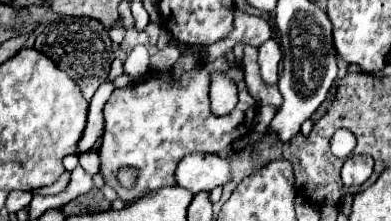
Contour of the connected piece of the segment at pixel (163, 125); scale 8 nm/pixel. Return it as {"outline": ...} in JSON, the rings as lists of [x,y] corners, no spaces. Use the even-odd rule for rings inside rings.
{"outline":[[[223,57],[215,59],[215,61],[207,61],[201,63],[197,67],[193,67],[191,71],[183,73],[183,77],[173,79],[171,77],[171,69],[163,69],[163,71],[151,71],[149,77],[131,83],[127,87],[115,89],[103,109],[105,113],[105,133],[103,133],[103,141],[101,141],[101,149],[99,149],[99,157],[101,157],[101,173],[105,177],[105,183],[111,185],[117,195],[125,201],[137,201],[141,197],[147,197],[151,193],[157,193],[163,187],[171,187],[175,185],[175,165],[187,155],[187,153],[195,153],[195,151],[203,151],[203,153],[221,153],[227,147],[231,147],[233,141],[245,137],[247,133],[253,131],[253,123],[255,123],[255,115],[257,115],[257,101],[247,93],[245,87],[245,79],[243,79],[243,63],[231,63]],[[211,71],[225,71],[231,75],[231,79],[237,83],[239,89],[239,103],[237,107],[229,113],[229,115],[213,115],[211,113],[211,105],[209,105],[209,83]],[[123,167],[135,167],[139,171],[135,187],[127,189],[117,181],[117,173]]]}

